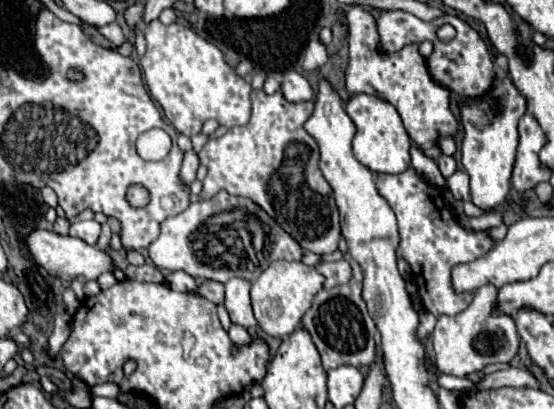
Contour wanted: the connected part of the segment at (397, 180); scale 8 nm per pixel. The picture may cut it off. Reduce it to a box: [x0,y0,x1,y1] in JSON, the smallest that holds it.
[376,168,494,316]

